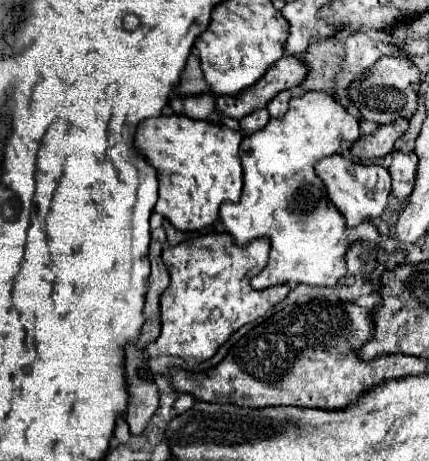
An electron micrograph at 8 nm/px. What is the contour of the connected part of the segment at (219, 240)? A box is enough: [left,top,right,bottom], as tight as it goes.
[147,231,291,363]

